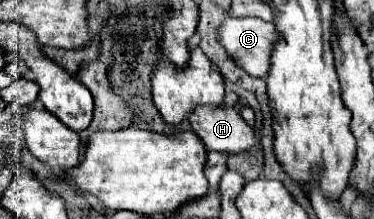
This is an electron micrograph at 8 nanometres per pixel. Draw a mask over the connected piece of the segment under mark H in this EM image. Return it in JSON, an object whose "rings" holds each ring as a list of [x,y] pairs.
{"rings":[[[197,106],[189,116],[193,132],[205,142],[207,150],[237,154],[255,144],[251,126],[233,108]]]}

